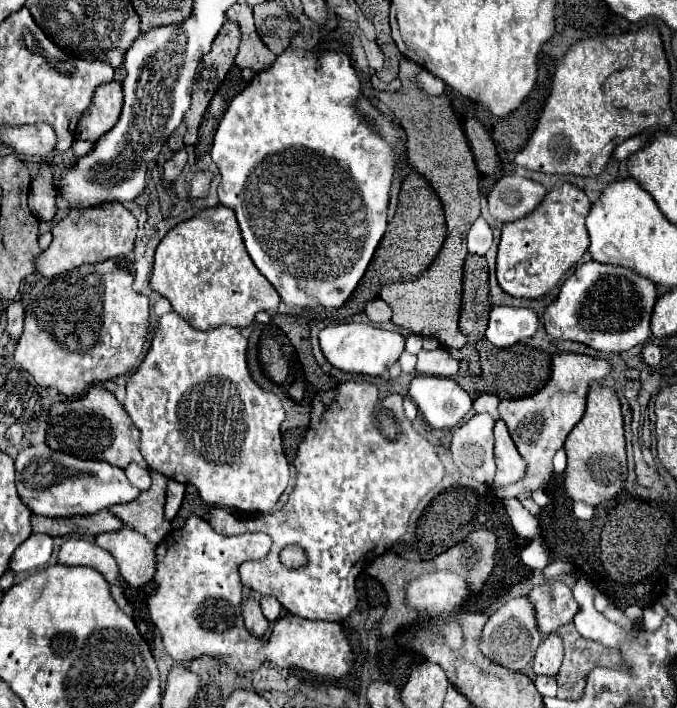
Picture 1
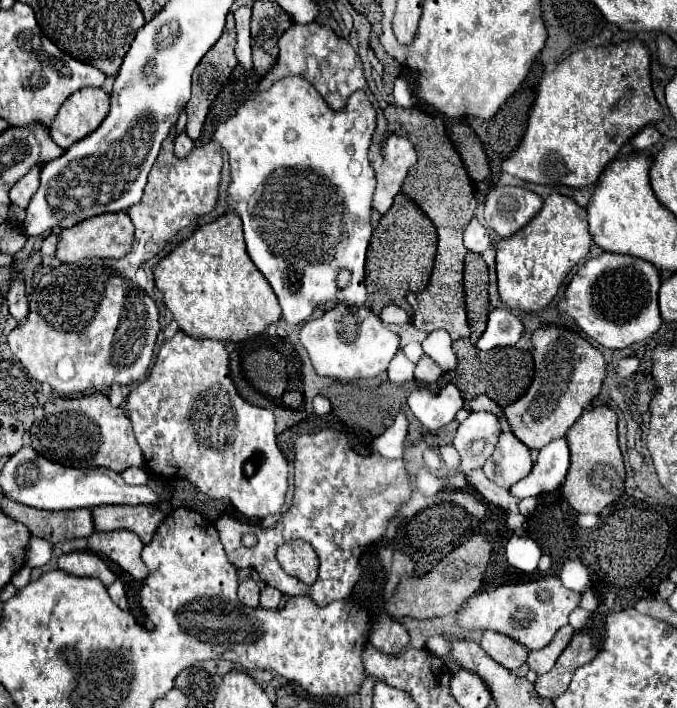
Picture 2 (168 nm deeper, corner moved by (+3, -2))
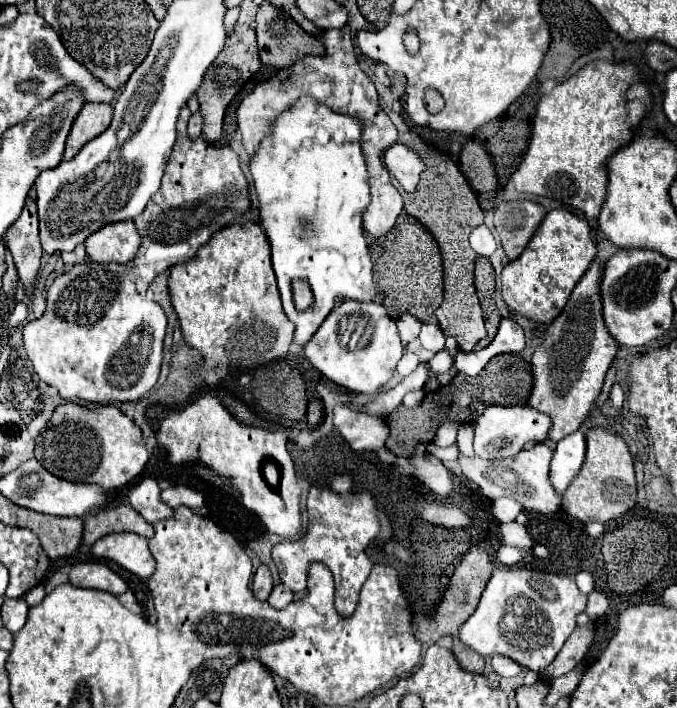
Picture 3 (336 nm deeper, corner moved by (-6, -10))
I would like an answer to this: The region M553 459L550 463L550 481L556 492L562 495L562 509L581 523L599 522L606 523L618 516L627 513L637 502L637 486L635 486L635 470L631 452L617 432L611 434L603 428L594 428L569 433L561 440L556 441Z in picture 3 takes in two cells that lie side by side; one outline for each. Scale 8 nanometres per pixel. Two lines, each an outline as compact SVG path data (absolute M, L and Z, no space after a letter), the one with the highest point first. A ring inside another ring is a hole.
M603 428L589 429L586 433L586 453L579 473L573 477L562 494L562 509L581 523L606 523L627 513L637 502L635 470L631 452L617 432L611 434Z
M582 428L577 429L576 432L569 433L561 440L556 441L556 444L557 448L554 450L550 463L550 481L555 491L562 495L583 464L586 453L586 433Z

